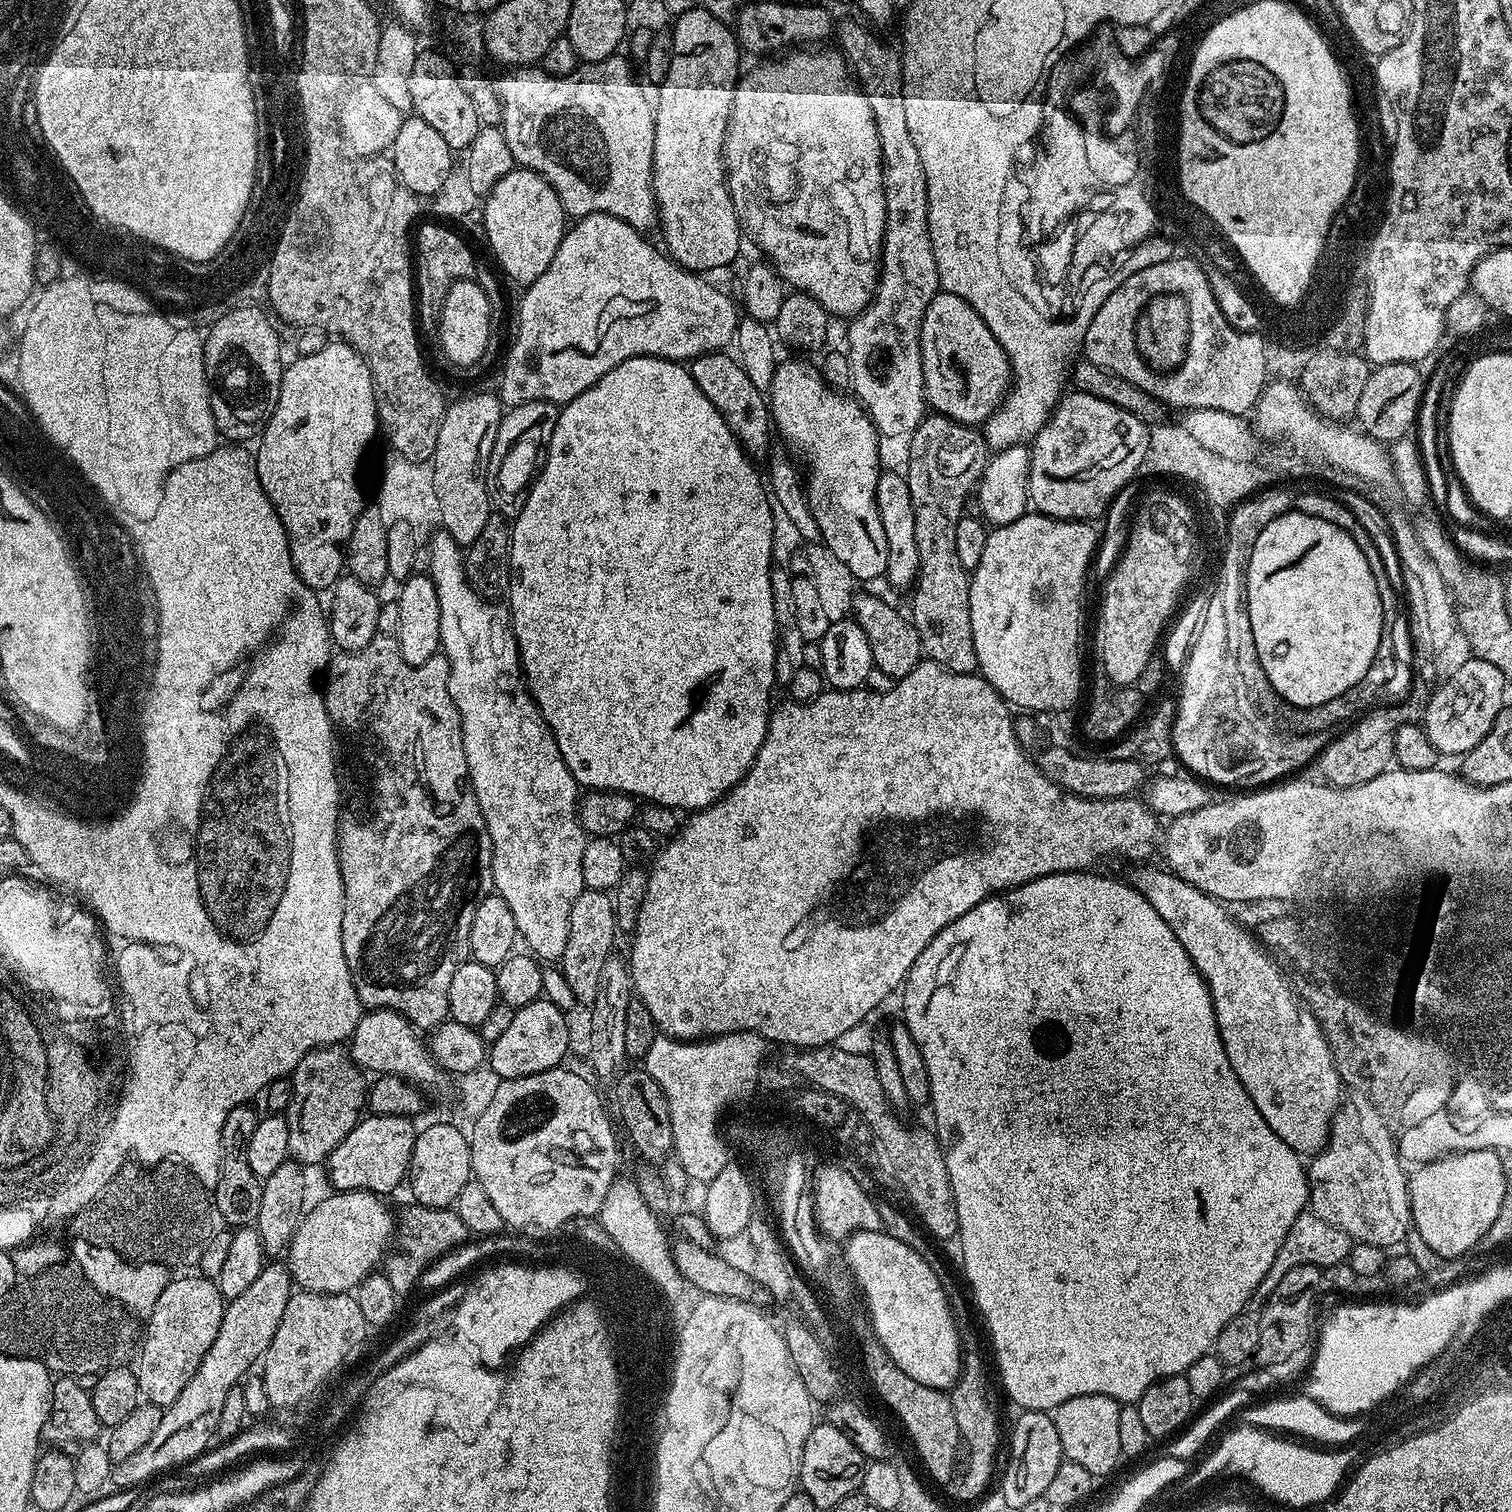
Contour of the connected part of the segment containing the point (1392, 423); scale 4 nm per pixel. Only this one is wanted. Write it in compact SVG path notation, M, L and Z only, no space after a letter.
M1382 364L1369 371L1355 414L1365 436L1373 436L1381 442L1391 442L1409 435L1417 427L1426 381L1425 373L1420 373L1418 369L1416 364Z

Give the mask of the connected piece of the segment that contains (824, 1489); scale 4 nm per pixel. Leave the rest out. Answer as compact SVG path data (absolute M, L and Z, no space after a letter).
M827 1422L813 1423L810 1438L806 1438L806 1446L802 1450L800 1463L799 1487L803 1495L814 1502L818 1510L830 1510L842 1502L842 1498L854 1496L860 1492L860 1483L864 1480L866 1458L838 1426L830 1426Z

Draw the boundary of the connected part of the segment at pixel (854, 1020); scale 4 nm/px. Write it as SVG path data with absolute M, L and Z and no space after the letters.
M927 658L921 659L912 670L904 677L897 679L892 689L885 693L878 693L873 690L824 690L819 696L812 700L803 702L787 702L775 709L768 717L768 729L766 738L758 750L756 760L750 766L750 770L741 778L736 785L724 795L723 798L712 804L709 808L701 808L699 812L693 812L679 825L679 831L667 841L664 849L662 847L655 853L651 861L652 868L647 869L648 885L646 886L646 896L642 898L642 910L638 910L636 919L636 929L630 933L632 940L632 960L630 959L630 969L632 975L632 987L635 995L650 1010L650 1018L654 1018L657 1029L663 1035L670 1036L679 1041L705 1041L711 1037L730 1034L738 1031L756 1032L767 1042L776 1044L790 1044L794 1050L826 1047L835 1045L838 1038L845 1034L846 1030L853 1029L858 1023L869 1019L872 1011L891 994L903 985L904 979L908 976L910 966L930 946L932 939L938 935L943 928L950 926L954 918L962 918L966 910L974 910L978 902L988 899L989 896L1003 894L1009 888L1018 888L1021 884L1028 884L1031 880L1037 880L1043 876L1053 876L1059 872L1082 872L1095 869L1099 860L1108 860L1111 856L1125 856L1132 862L1144 862L1152 852L1152 843L1157 843L1156 820L1152 817L1152 812L1144 808L1140 798L1121 798L1118 800L1090 800L1087 796L1075 796L1073 792L1065 792L1060 785L1056 784L1041 768L1036 764L1035 759L1030 758L1029 753L1020 744L1020 739L1016 736L1016 725L1014 723L1013 709L1008 701L995 692L987 684L984 677L979 674L954 674L946 670L938 662Z

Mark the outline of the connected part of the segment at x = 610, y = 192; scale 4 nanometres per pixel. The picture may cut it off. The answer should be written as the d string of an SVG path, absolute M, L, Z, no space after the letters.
M617 54L605 60L599 60L597 64L581 63L576 71L569 76L551 76L541 72L539 67L536 66L520 66L515 70L505 71L508 72L505 76L499 77L497 75L494 83L502 106L500 127L504 129L504 137L510 146L510 154L514 154L517 165L528 168L531 172L537 172L539 176L546 178L546 182L550 182L550 186L558 194L564 211L569 217L579 218L601 212L602 214L610 214L614 218L622 218L630 226L641 230L655 229L658 224L658 213L656 211L656 195L652 192L652 167L654 166L654 122L656 121L656 113L653 101L650 96L648 100L647 94L644 93L645 85L639 79L636 81L632 77L632 68L623 60L622 56Z

